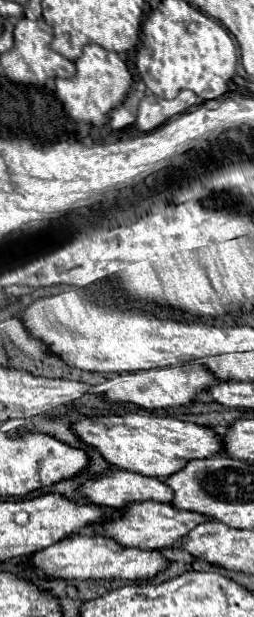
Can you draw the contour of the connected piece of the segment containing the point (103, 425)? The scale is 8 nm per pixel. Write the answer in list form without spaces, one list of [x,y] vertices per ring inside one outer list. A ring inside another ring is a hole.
[[[128,413],[120,417],[84,417],[74,423],[74,431],[84,443],[96,447],[114,467],[158,479],[168,479],[170,475],[182,471],[192,459],[208,459],[224,453],[224,439],[216,431],[192,421],[180,421],[176,417],[140,413]]]

